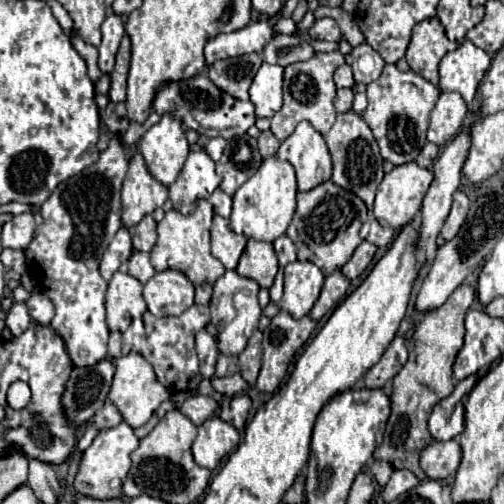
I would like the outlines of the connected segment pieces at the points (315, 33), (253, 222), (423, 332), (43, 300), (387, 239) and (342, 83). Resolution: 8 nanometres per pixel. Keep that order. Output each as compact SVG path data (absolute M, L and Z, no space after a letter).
M320 18L314 22L310 28L310 36L316 40L328 40L328 42L338 42L342 38L340 26L336 24L334 18Z
M276 156L266 158L260 168L250 176L232 196L232 214L230 228L236 234L244 234L246 238L274 242L278 236L286 234L286 228L296 210L296 176L294 168L286 162L280 162Z
M462 284L446 304L434 312L426 312L424 320L416 326L414 338L410 342L410 358L404 368L392 380L392 414L386 426L384 442L374 452L376 460L386 460L394 470L410 470L426 482L428 476L418 464L420 450L432 442L428 432L428 418L432 408L454 390L452 384L452 364L456 354L464 344L464 316L474 300L474 288Z
M42 292L32 294L26 304L30 308L32 320L38 322L40 326L48 326L50 320L54 318L54 304L52 304L52 300L46 294L42 294Z
M374 218L370 220L370 234L366 236L368 242L376 246L388 246L394 240L394 230L390 226L380 226Z
M342 64L336 74L334 74L334 82L338 88L352 88L354 86L354 78L352 78L352 68L348 64Z

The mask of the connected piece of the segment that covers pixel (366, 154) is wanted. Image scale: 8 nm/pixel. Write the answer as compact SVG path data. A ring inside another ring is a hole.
M354 112L338 114L334 126L328 130L328 134L324 134L324 138L328 142L332 164L334 164L332 182L342 188L350 188L356 196L360 196L366 202L368 208L372 208L374 194L376 194L378 184L382 182L384 172L382 172L382 156L378 152L378 144L368 124Z

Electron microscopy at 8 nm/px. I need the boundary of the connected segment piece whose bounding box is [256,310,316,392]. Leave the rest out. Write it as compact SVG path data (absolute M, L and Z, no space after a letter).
M280 310L270 326L264 330L264 340L262 340L262 348L264 348L264 358L262 358L262 370L260 370L260 376L256 380L256 390L260 392L276 392L280 382L284 380L286 372L288 372L288 366L294 358L294 354L306 344L306 340L310 338L310 334L314 332L316 328L316 322L310 318L310 316L304 316L300 320L294 320L288 312Z

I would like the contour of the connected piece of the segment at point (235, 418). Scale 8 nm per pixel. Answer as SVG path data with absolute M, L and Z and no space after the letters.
M246 394L234 396L229 402L229 409L225 412L225 408L221 409L220 418L226 422L234 424L238 430L244 428L248 412L250 412L250 398Z

